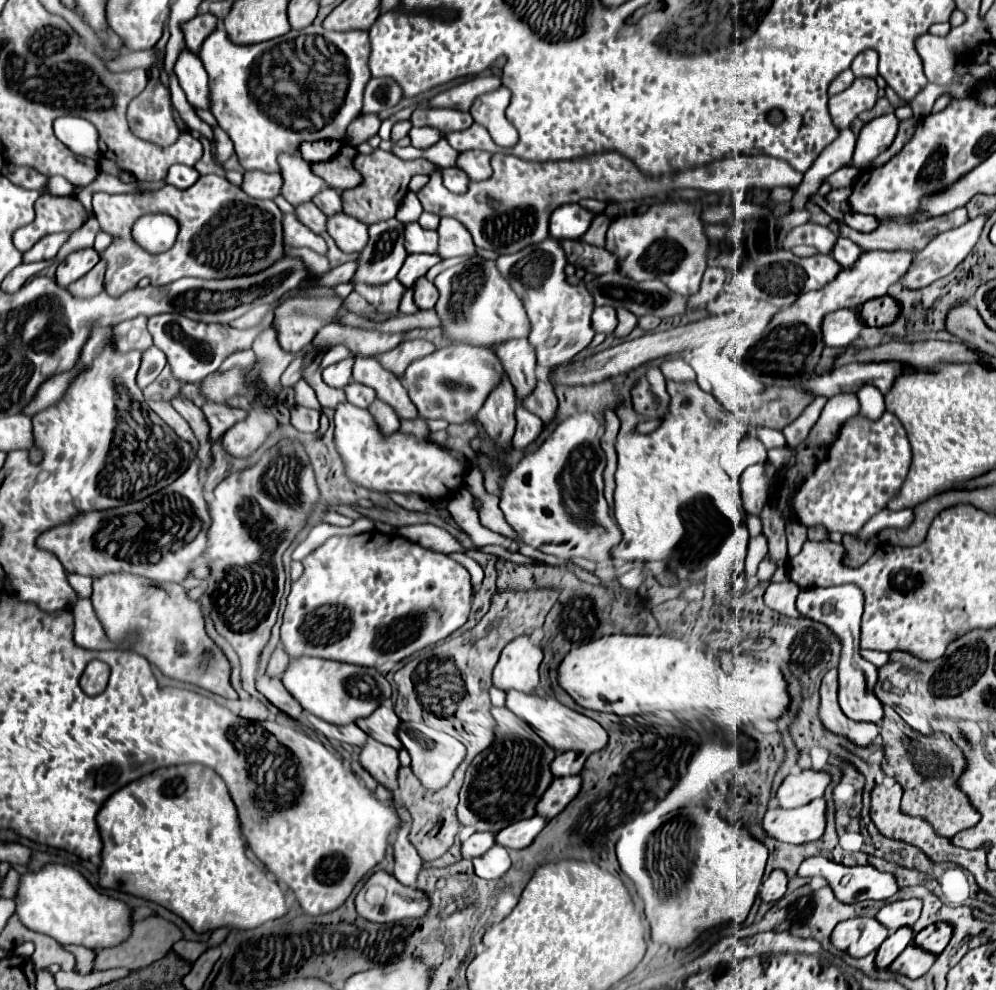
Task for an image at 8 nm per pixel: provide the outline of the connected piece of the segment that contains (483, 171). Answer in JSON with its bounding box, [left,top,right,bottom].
[456,149,492,181]

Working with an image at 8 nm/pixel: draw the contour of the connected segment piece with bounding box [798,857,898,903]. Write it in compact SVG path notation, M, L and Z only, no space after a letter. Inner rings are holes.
M808 857L806 861L802 861L800 869L798 869L800 877L824 877L828 881L828 885L832 887L834 895L838 901L842 903L858 903L864 899L890 899L896 891L898 891L898 881L896 875L880 871L872 865L858 865L858 867L846 867L840 863L834 863L826 857Z

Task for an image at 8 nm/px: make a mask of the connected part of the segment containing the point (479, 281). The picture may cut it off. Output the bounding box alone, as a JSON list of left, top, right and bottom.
[434,255,530,347]

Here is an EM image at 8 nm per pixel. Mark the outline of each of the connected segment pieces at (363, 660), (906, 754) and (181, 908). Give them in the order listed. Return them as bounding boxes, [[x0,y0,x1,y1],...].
[[282,531,474,667],[880,705,980,837],[98,765,290,933]]

